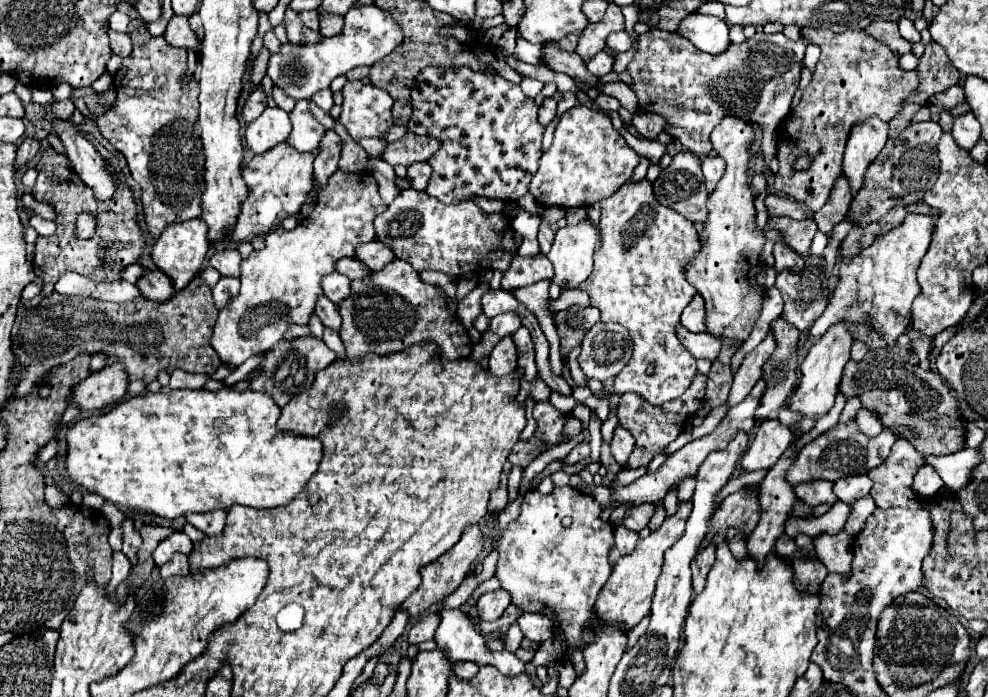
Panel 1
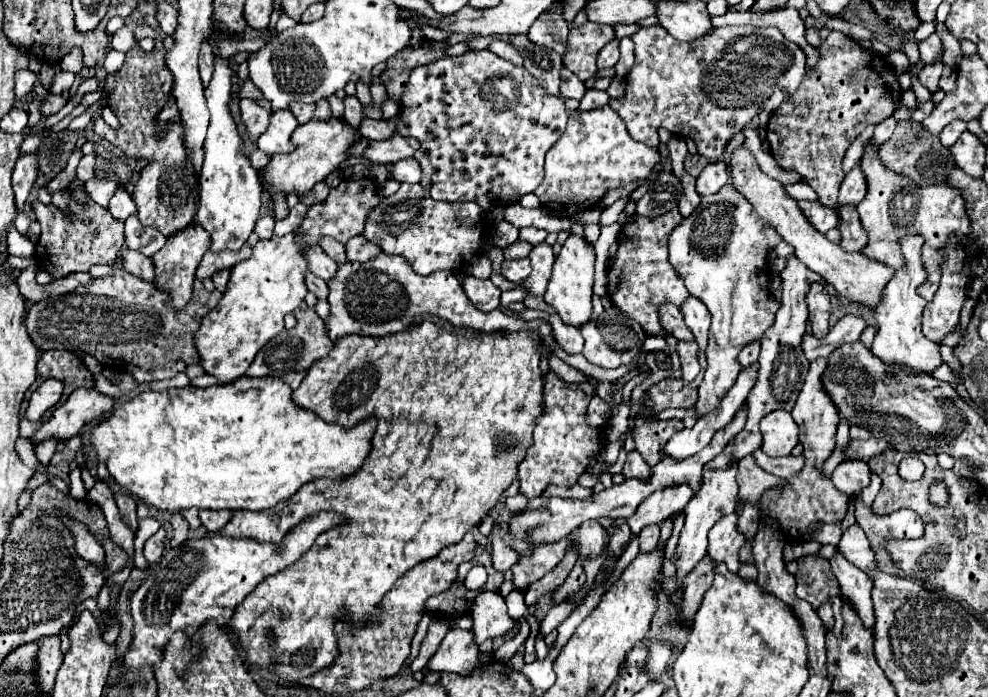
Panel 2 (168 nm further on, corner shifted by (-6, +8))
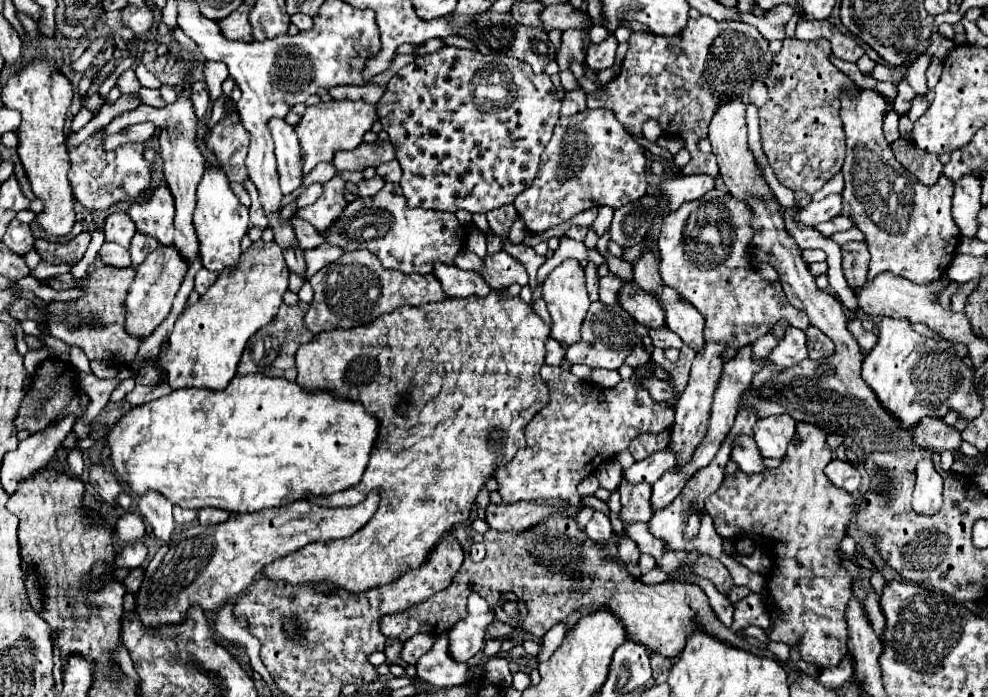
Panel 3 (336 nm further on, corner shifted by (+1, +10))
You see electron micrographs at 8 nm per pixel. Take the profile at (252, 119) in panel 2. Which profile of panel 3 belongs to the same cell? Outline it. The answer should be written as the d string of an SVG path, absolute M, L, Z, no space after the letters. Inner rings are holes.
M233 111L231 115L223 117L205 139L209 149L217 153L217 159L227 173L229 181L243 183L247 179L247 167L245 167L245 155L247 145L251 141L251 135L243 127L239 113Z

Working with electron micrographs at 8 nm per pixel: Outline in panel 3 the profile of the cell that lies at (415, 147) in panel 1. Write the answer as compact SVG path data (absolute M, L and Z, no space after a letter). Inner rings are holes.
M377 139L375 143L363 143L349 153L337 153L333 165L337 171L363 171L395 159L395 147L391 141Z

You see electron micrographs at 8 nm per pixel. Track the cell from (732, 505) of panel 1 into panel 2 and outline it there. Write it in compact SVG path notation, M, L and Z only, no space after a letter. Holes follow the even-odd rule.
M730 513L717 521L708 534L707 553L718 563L726 563L730 571L738 571L738 551L746 539L736 531L736 515Z

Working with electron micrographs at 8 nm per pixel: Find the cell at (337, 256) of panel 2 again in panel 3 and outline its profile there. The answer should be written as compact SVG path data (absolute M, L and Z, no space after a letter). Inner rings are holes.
M291 217L291 223L295 225L295 235L299 237L301 249L315 249L325 243L325 237L311 223L303 219L295 219L295 217Z

